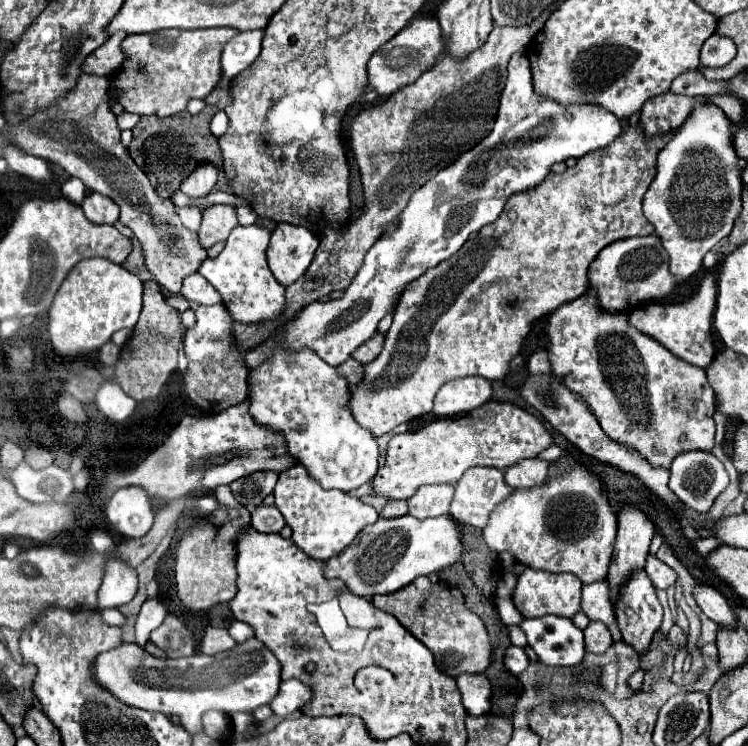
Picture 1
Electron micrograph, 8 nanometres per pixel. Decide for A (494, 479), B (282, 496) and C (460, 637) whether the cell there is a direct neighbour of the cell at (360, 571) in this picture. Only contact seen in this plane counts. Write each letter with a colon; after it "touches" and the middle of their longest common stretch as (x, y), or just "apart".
A: touches (454, 519)
B: touches (354, 539)
C: touches (402, 587)

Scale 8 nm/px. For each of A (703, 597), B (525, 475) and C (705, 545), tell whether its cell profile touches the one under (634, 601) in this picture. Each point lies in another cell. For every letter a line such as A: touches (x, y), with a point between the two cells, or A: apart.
A: apart
B: apart
C: apart

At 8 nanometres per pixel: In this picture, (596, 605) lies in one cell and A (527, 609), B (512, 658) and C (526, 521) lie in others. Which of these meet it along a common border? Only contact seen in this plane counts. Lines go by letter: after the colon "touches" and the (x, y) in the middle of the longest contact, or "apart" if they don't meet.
A: touches (580, 597)
B: apart
C: touches (594, 581)

